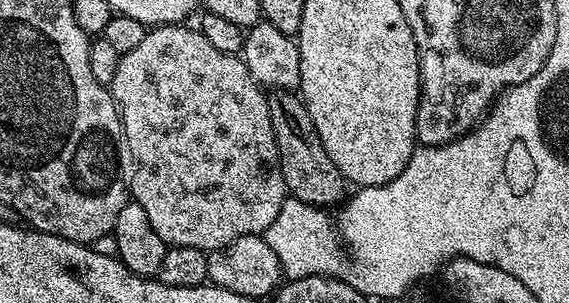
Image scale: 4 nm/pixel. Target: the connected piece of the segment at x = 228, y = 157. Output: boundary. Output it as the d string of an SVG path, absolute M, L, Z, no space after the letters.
M155 25L148 30L145 41L137 45L137 49L129 49L119 57L117 73L110 85L110 93L119 106L119 116L123 122L126 154L131 155L131 163L135 172L129 175L129 195L134 203L141 205L149 216L149 225L157 232L157 237L173 247L201 249L208 253L229 245L229 241L237 241L237 237L246 235L263 235L277 221L277 213L281 213L281 205L288 199L285 177L281 177L281 161L277 153L277 141L273 137L273 121L269 121L268 92L259 86L259 82L249 73L239 55L221 53L221 49L209 45L205 37L194 26L188 25Z

